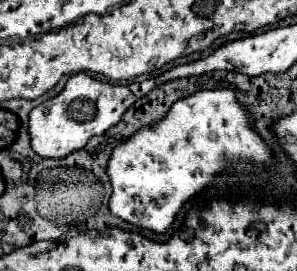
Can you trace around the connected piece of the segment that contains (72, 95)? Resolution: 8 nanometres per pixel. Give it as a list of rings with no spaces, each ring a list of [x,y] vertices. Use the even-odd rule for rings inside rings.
[[[83,72],[73,74],[57,96],[31,110],[29,138],[33,152],[41,158],[61,158],[75,150],[81,150],[89,142],[89,138],[103,134],[121,120],[129,104],[135,102],[135,92],[139,92],[137,84],[107,84],[93,80]]]

